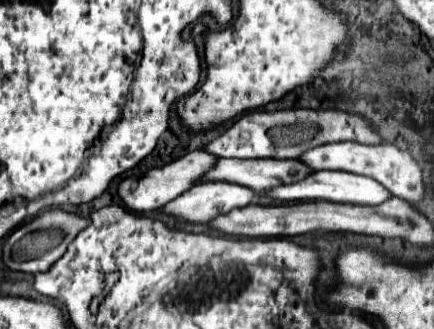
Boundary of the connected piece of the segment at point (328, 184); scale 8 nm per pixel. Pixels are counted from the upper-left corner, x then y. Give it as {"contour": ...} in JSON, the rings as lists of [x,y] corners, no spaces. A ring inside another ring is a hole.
{"contour":[[[313,172],[309,176],[305,176],[299,182],[293,184],[281,184],[277,188],[259,192],[259,198],[267,196],[267,198],[275,198],[275,200],[283,200],[283,202],[291,202],[291,200],[327,200],[327,202],[347,202],[347,204],[379,204],[387,198],[391,198],[391,194],[377,182],[371,180],[367,176],[359,176],[359,174],[349,174],[349,172]]]}

